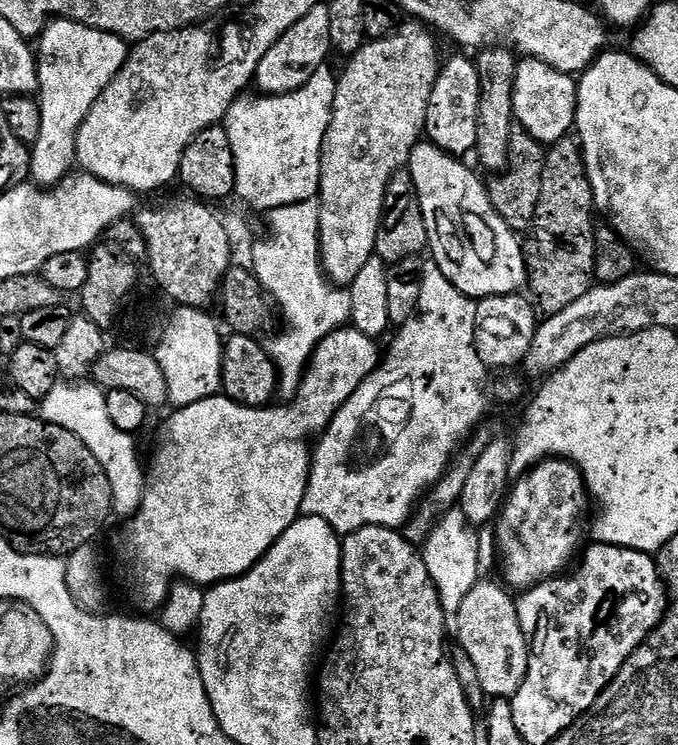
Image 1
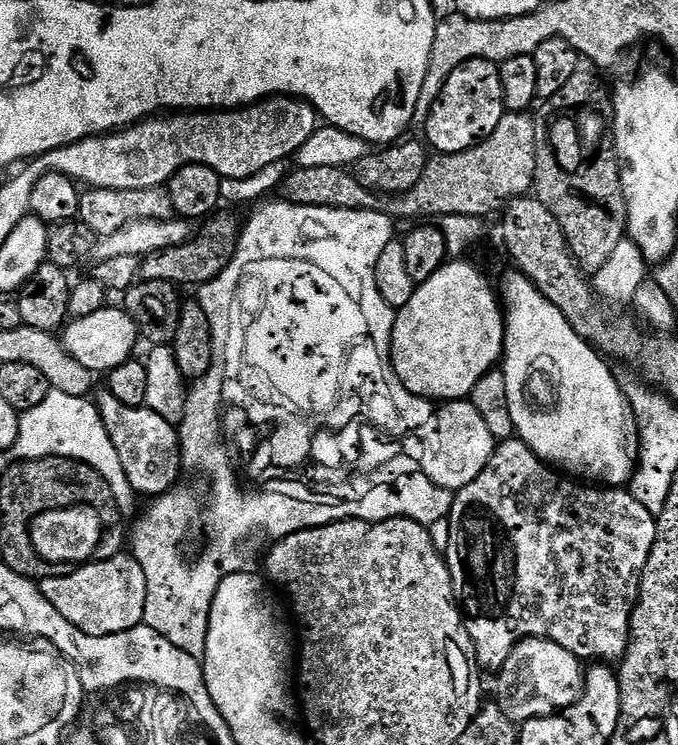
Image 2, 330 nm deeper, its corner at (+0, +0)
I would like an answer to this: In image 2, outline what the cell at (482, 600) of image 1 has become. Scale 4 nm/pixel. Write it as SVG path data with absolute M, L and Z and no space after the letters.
M529 638L521 640L512 647L510 658L506 658L504 665L498 669L500 681L496 684L495 704L500 707L506 718L523 722L537 720L540 716L555 716L563 713L564 709L571 708L580 699L580 693L584 690L586 679L585 669L582 667L580 657L570 650L558 646L547 638Z

